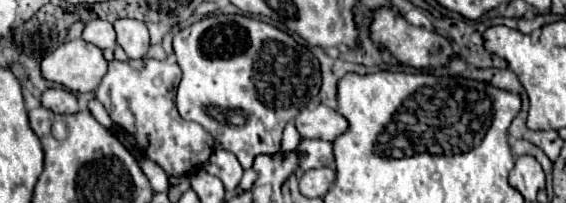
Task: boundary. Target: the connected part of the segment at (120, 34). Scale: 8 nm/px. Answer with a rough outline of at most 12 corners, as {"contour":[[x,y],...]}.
{"contour":[[115,20],[117,44],[129,58],[143,58],[149,48],[145,22]]}

